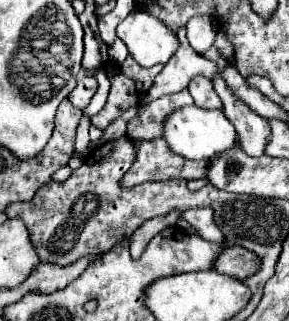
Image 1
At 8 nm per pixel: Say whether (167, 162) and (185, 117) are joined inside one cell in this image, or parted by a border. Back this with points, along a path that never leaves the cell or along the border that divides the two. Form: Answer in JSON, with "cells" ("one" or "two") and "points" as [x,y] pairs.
{"cells":"two","points":[[163,137],[173,153],[179,154],[181,157],[189,159],[189,161],[214,158]]}

